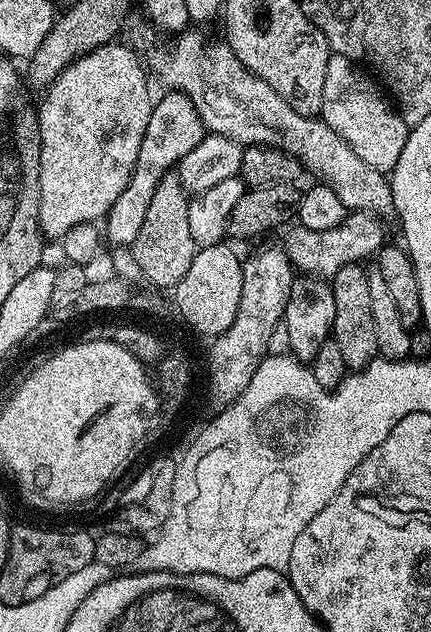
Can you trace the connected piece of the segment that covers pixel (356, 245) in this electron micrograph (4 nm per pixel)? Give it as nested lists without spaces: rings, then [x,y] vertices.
[[[348,212],[345,220],[337,227],[329,227],[329,231],[309,231],[302,227],[287,237],[285,248],[287,258],[300,274],[320,279],[330,279],[341,271],[341,267],[366,262],[366,257],[374,258],[385,244],[383,238],[382,216],[373,213]]]

